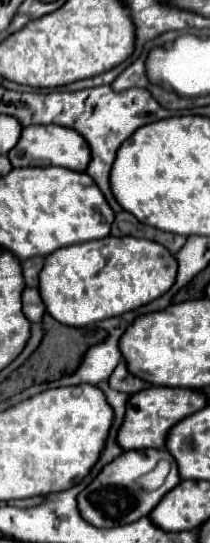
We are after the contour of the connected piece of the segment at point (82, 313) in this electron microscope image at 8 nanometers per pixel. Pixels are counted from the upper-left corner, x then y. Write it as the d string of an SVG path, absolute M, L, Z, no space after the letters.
M103 237L57 249L45 259L39 291L47 311L63 325L85 327L159 299L177 277L175 257L159 243L137 237Z

